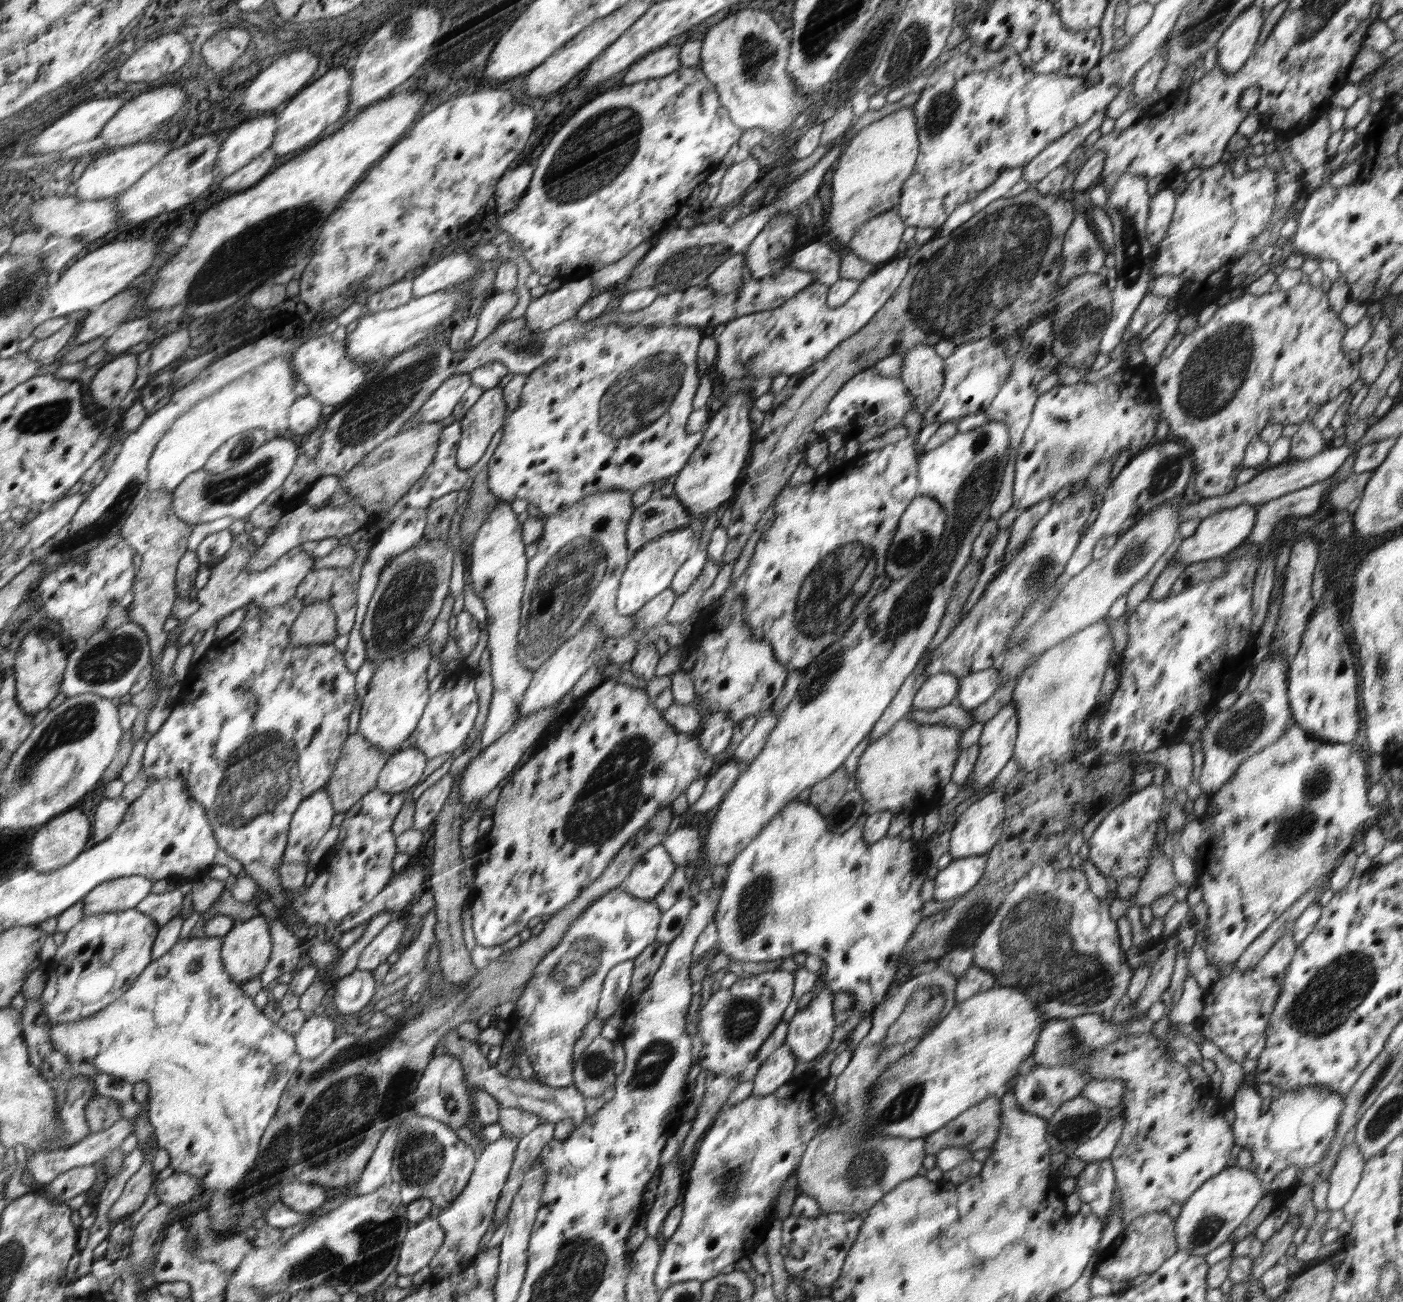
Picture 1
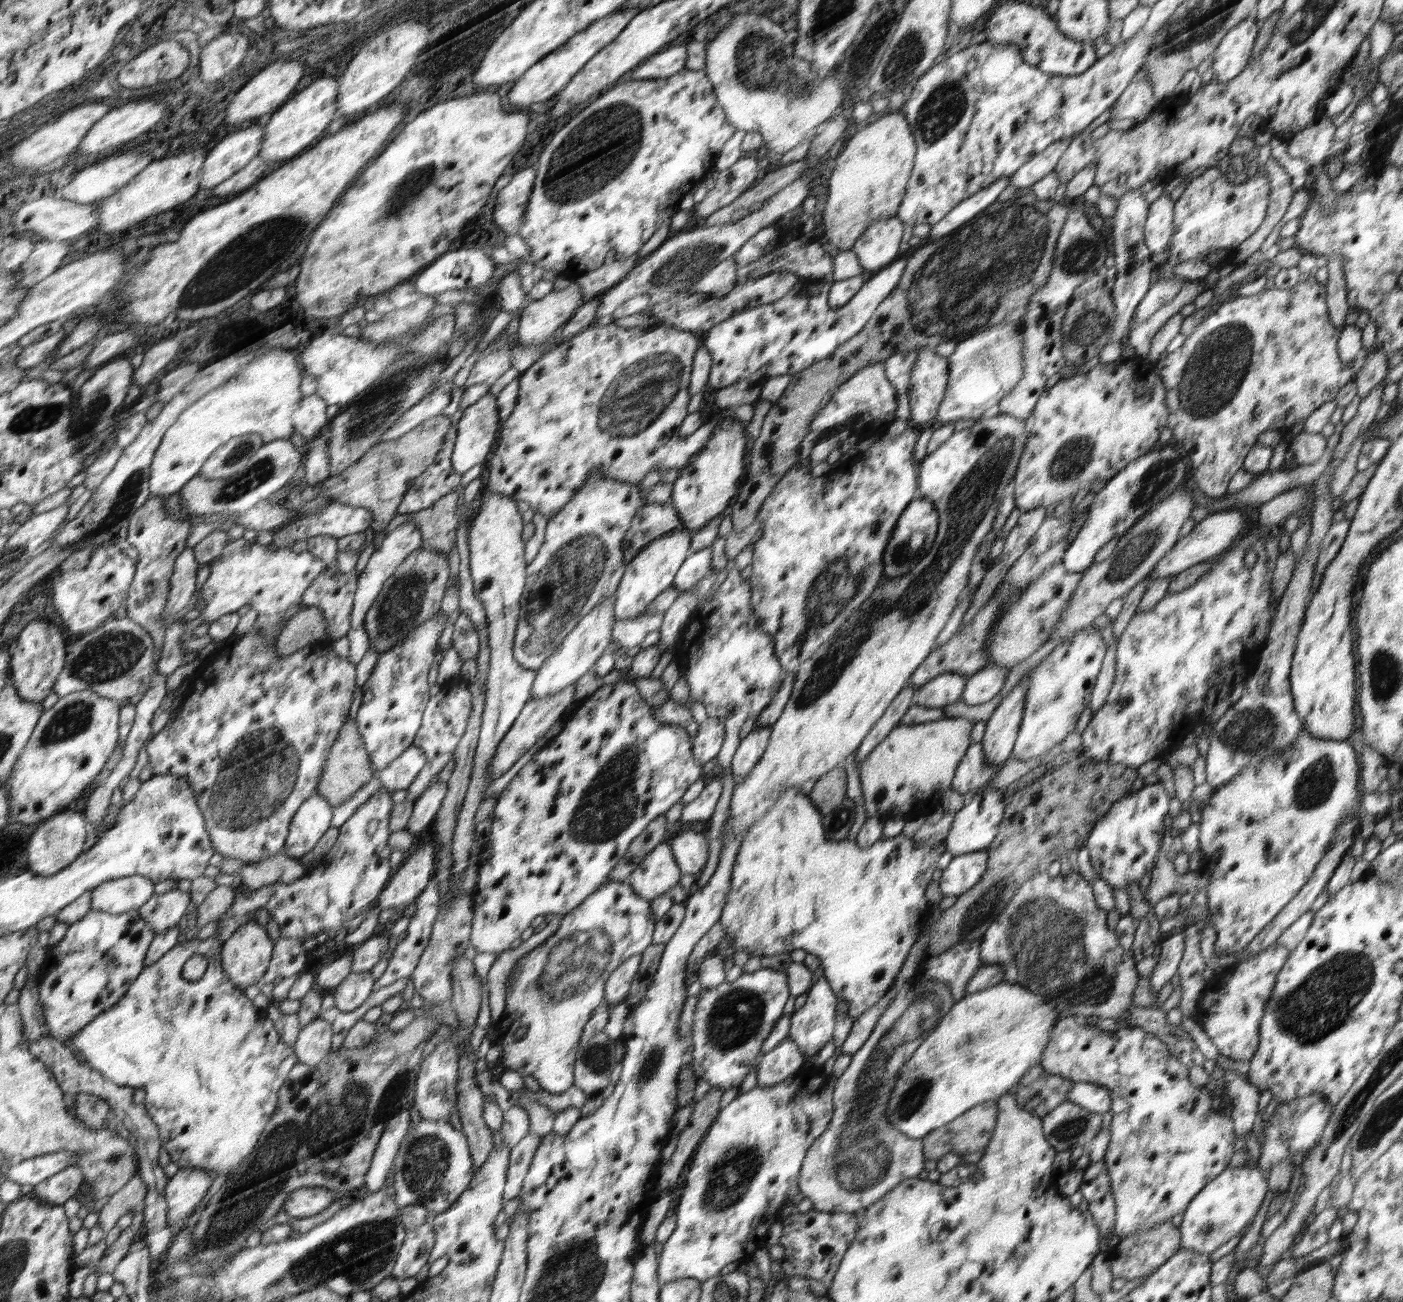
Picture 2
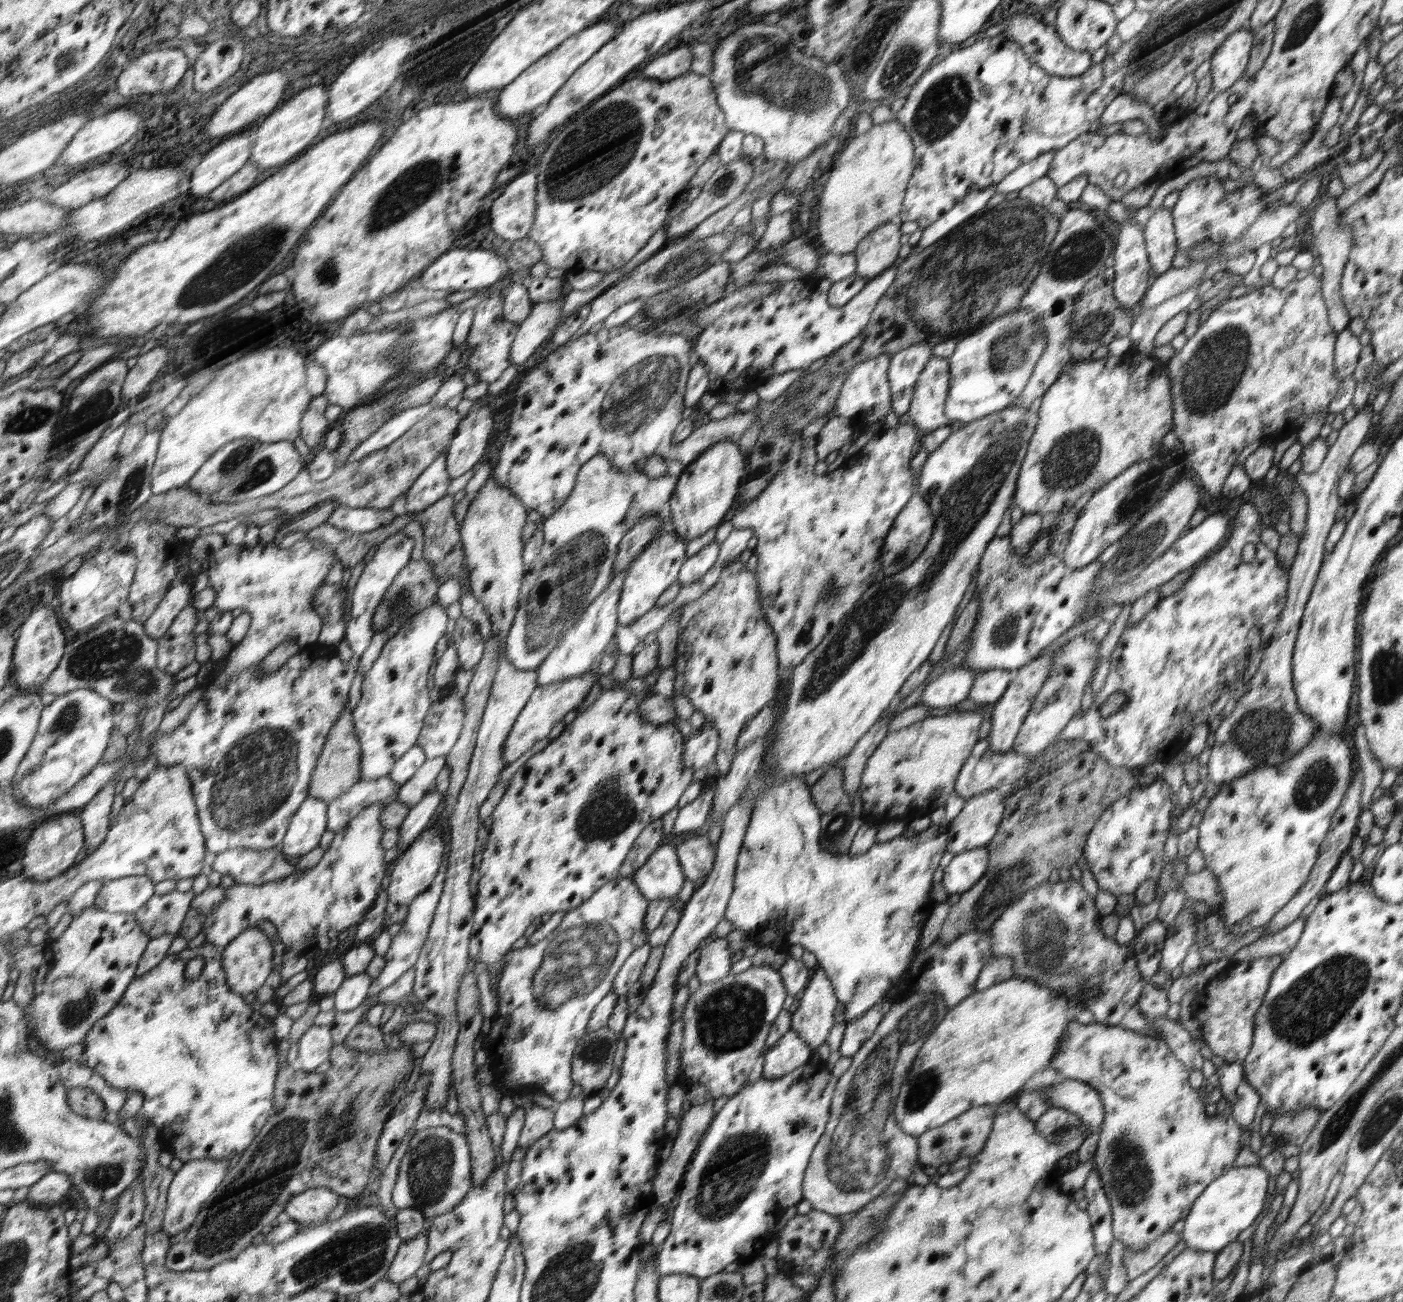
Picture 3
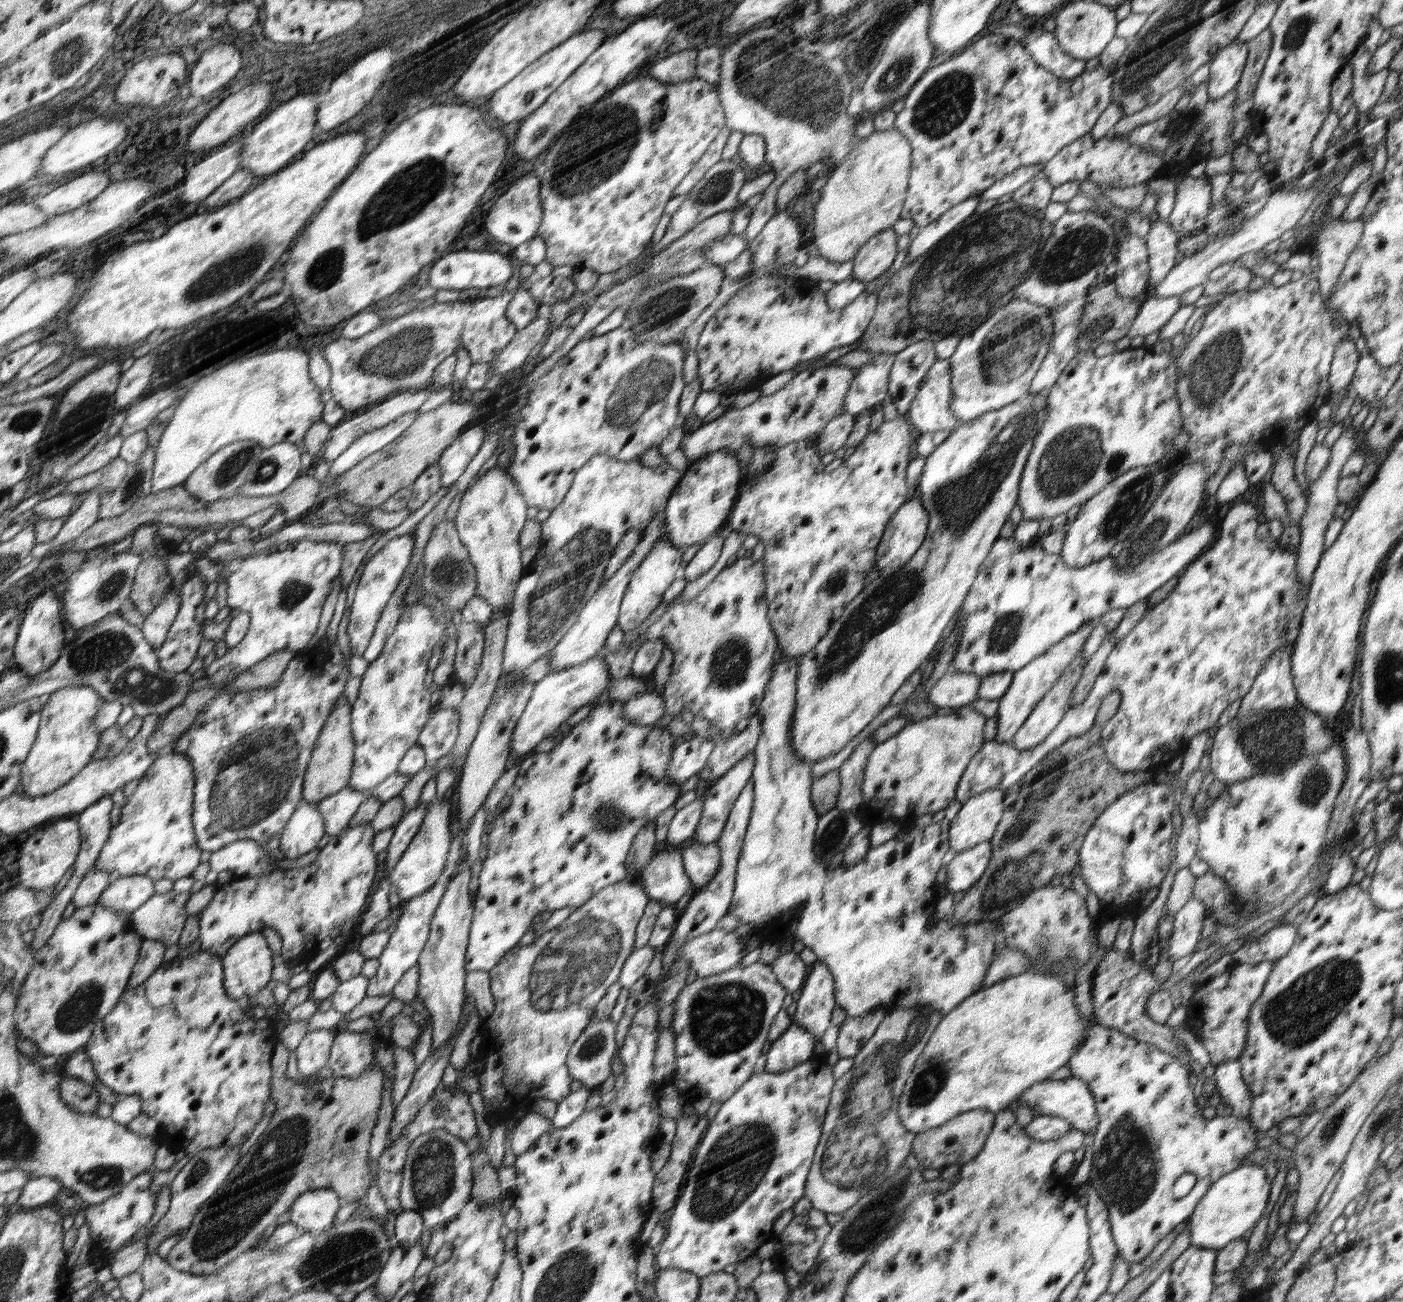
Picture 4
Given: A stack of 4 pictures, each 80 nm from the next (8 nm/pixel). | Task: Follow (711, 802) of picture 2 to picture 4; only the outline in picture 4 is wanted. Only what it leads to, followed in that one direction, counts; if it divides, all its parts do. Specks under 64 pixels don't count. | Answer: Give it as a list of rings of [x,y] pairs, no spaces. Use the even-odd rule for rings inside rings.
[[[706,798],[694,800],[673,816],[665,840],[666,849],[678,846],[695,835],[696,830],[699,828],[698,822],[700,822],[700,815],[704,810],[705,802]]]

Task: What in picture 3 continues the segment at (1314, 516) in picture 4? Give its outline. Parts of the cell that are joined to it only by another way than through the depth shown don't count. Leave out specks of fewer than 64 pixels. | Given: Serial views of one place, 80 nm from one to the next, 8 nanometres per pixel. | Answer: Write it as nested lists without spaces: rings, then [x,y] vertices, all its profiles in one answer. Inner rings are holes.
[[[1366,404],[1357,411],[1356,416],[1339,430],[1339,436],[1329,447],[1320,468],[1312,474],[1300,475],[1297,479],[1307,496],[1307,517],[1297,555],[1289,570],[1286,602],[1268,648],[1263,652],[1260,666],[1247,685],[1247,691],[1238,699],[1232,713],[1214,731],[1215,742],[1206,764],[1208,782],[1222,786],[1248,772],[1256,771],[1256,768],[1284,763],[1296,756],[1318,731],[1315,722],[1298,708],[1291,660],[1304,607],[1324,561],[1324,542],[1331,526],[1336,522],[1336,510],[1340,508],[1338,481],[1345,473],[1355,450],[1366,442],[1374,414],[1372,404]]]

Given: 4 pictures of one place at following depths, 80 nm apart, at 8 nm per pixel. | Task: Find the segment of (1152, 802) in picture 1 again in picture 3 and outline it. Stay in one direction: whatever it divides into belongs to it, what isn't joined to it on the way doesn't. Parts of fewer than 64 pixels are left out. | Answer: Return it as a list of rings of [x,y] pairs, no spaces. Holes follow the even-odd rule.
[[[1164,780],[1150,786],[1137,786],[1110,806],[1091,831],[1084,858],[1101,890],[1108,890],[1118,898],[1135,894],[1142,882],[1158,880],[1165,867],[1164,844],[1171,833],[1170,788]]]

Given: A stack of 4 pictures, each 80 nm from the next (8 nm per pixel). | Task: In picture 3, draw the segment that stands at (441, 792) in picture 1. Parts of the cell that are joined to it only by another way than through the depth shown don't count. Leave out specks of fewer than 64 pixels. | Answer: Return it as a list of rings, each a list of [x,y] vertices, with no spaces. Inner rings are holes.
[[[436,790],[433,794],[428,792],[424,799],[420,803],[416,804],[408,815],[406,820],[402,822],[402,826],[399,828],[400,836],[398,836],[397,851],[408,849],[414,840],[425,830],[430,822],[430,818],[436,814],[438,806],[442,804],[442,798],[445,797]]]

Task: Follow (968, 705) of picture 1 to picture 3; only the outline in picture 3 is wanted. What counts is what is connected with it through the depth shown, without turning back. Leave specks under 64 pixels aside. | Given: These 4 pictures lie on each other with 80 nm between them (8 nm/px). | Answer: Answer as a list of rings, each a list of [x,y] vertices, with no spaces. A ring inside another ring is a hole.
[[[992,669],[977,673],[967,698],[983,705],[995,703],[1006,692],[1013,674],[1006,669]]]

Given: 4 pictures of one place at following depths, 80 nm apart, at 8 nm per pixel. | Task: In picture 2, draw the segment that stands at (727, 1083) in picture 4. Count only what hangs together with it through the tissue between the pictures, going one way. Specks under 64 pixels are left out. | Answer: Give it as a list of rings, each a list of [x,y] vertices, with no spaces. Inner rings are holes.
[[[762,968],[755,972],[742,973],[734,982],[707,988],[699,993],[692,1024],[692,1058],[690,1068],[696,1078],[706,1080],[713,1088],[730,1090],[740,1088],[752,1062],[763,1050],[763,1043],[783,1016],[788,1000],[790,984],[787,971]]]

